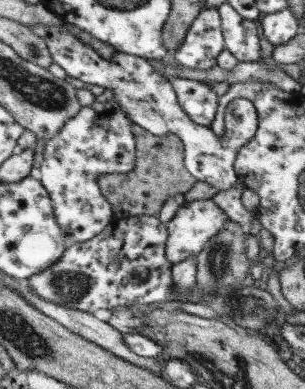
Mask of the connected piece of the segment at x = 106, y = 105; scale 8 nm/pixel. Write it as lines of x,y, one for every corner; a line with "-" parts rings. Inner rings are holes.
110,96
108,102
95,100
90,106
84,106
76,115
64,123
60,133
48,140
42,154
40,164
40,183
47,189
52,199
53,213
57,224
68,237
69,243
84,243
96,237
110,222
114,220
112,206
102,196
98,186
98,178
105,173
128,173
136,165
136,140
133,125
128,114
118,105
115,97

